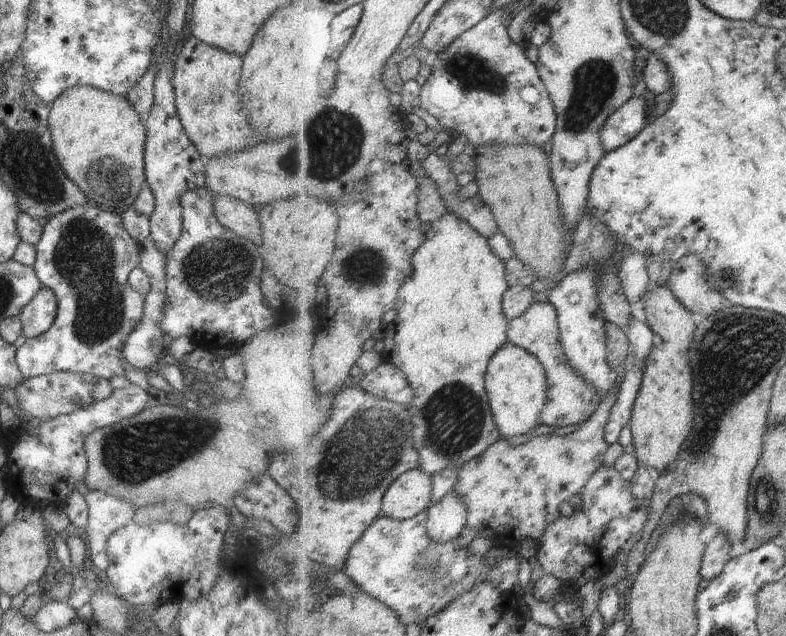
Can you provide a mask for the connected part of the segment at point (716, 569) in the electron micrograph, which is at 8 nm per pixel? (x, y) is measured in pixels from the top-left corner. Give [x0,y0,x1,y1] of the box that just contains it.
[700,532,732,581]

